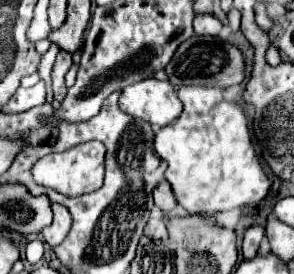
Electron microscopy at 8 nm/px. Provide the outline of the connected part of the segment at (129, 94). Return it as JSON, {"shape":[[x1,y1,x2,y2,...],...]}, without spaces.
{"shape":[[154,77,128,85,118,103,124,113,148,123,156,123,151,125,154,133,176,121,182,113,182,103,176,89,168,81,158,81]]}

